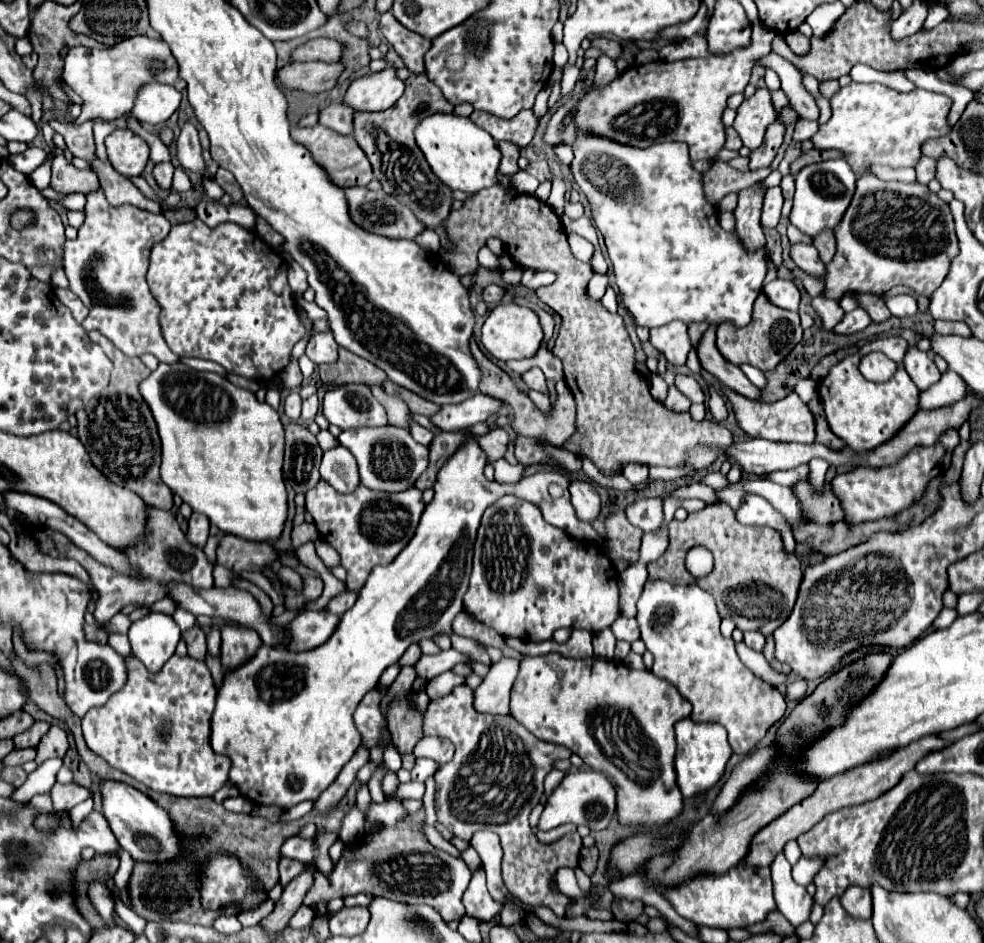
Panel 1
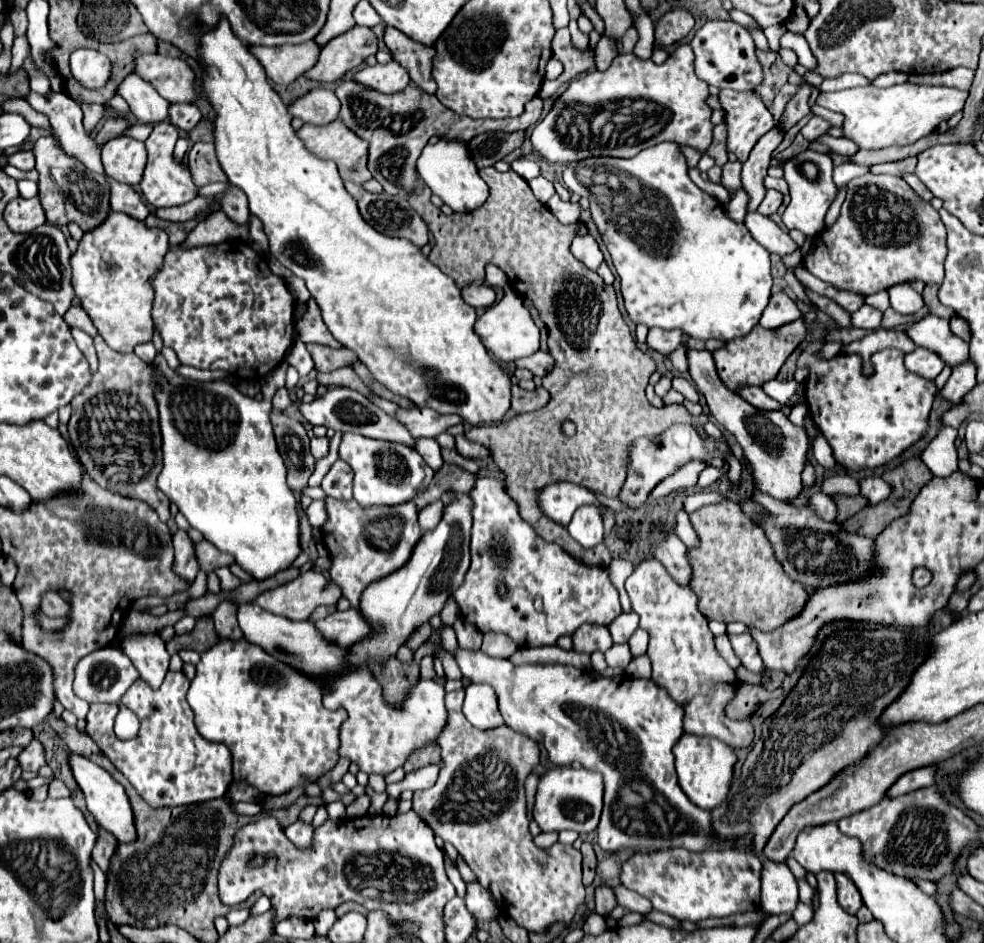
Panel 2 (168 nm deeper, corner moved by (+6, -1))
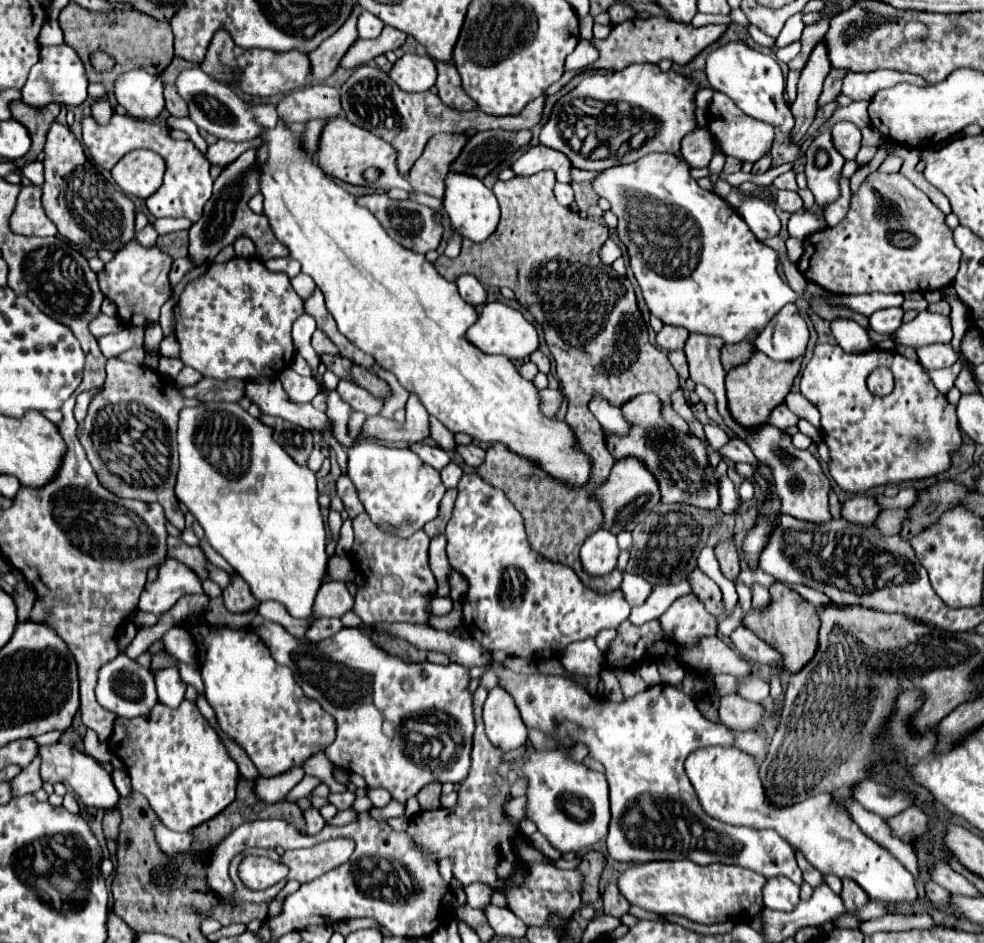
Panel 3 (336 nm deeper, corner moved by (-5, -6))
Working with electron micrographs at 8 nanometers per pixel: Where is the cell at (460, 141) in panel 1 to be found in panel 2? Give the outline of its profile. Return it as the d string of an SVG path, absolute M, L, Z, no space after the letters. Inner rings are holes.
M438 135L436 143L426 143L422 149L422 155L418 159L418 175L432 189L432 193L438 195L456 213L468 213L468 211L480 207L488 197L488 185L478 175L476 163L472 161L472 155L468 153L466 141L446 139L446 137Z

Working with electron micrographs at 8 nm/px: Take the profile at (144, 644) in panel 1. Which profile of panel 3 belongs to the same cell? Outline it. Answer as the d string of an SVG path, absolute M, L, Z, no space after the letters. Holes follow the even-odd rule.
M169 668L169 670L159 670L155 672L155 682L157 682L157 692L159 700L167 704L169 708L175 708L183 702L187 684L179 678L179 672Z

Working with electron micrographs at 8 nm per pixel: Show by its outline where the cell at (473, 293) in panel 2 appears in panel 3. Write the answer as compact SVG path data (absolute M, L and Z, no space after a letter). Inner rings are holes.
M461 274L457 280L455 280L457 288L459 288L459 294L463 296L463 300L467 300L469 304L477 306L477 304L483 304L485 302L485 290L483 286L477 282L475 276L471 274Z

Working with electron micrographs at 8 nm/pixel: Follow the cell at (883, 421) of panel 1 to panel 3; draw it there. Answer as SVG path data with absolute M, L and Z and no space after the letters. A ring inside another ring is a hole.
M817 344L813 358L809 360L801 376L801 394L821 412L823 442L827 444L831 454L829 474L841 490L851 494L867 492L883 484L935 478L937 474L943 474L951 468L951 458L963 444L955 406L951 406L945 396L935 388L919 362L905 358L899 352L869 350L861 354L847 354L839 346ZM879 366L889 368L895 376L895 390L889 396L873 396L867 390L865 380L871 370Z

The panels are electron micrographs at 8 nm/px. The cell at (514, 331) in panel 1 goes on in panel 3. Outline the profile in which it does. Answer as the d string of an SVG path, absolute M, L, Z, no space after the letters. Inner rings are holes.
M487 302L483 310L479 312L477 322L467 330L465 338L475 344L485 354L503 354L511 360L519 360L525 356L531 356L539 348L539 336L531 322L523 318L523 314L503 302Z

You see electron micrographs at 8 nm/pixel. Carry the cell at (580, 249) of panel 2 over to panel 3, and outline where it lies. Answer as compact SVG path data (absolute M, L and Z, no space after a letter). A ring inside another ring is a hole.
M607 240L607 242L603 244L599 256L601 256L601 260L603 260L605 264L613 264L613 262L621 256L621 248L619 248L613 240Z

